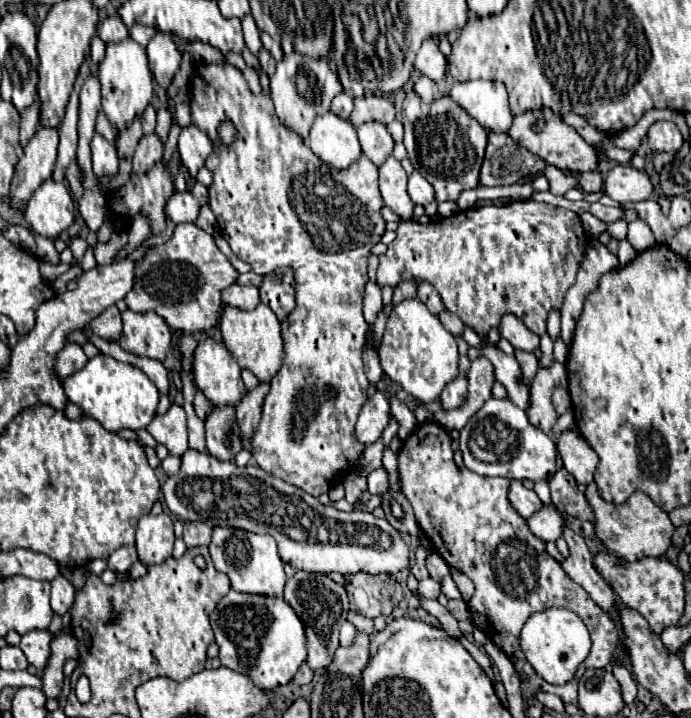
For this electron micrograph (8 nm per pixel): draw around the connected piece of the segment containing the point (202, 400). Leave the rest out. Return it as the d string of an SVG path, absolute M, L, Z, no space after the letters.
M196 391L196 397L194 397L194 409L196 409L196 415L200 417L200 419L204 419L206 415L208 415L208 409L212 409L212 405L210 405L210 401L204 397L204 393L200 393L200 391Z

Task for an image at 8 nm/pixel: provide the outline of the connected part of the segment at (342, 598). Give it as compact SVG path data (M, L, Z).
M296 571L296 575L286 581L284 599L296 609L296 613L304 621L306 637L308 637L308 661L306 663L310 665L312 671L326 669L334 659L334 651L338 649L338 629L346 621L346 613L348 613L346 589L334 583L326 575Z

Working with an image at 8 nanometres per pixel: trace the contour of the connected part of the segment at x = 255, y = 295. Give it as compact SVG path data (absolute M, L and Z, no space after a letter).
M232 283L230 287L226 287L222 291L222 301L226 305L232 305L232 307L238 307L238 309L244 309L244 311L250 311L250 309L254 309L260 303L260 293L252 285Z

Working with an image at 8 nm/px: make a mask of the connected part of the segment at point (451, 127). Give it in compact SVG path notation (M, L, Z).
M408 93L402 107L402 123L404 123L404 145L408 149L408 159L412 161L414 169L430 181L430 185L436 191L436 201L456 201L462 191L476 189L480 185L480 167L484 161L486 151L486 129L472 119L458 103L452 101L452 97L440 97L432 103L422 101L418 93Z

